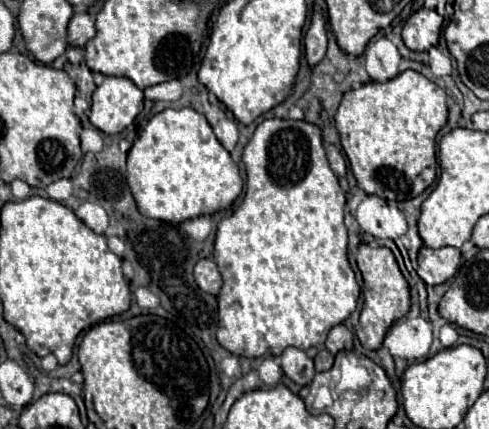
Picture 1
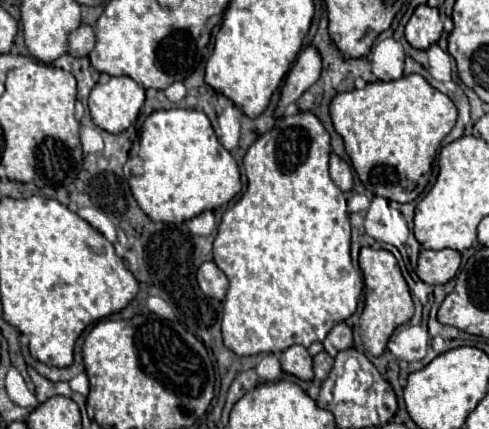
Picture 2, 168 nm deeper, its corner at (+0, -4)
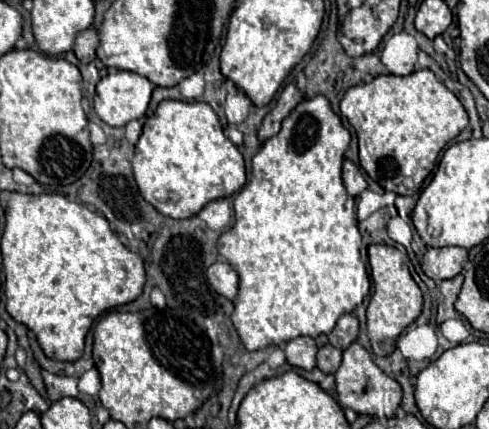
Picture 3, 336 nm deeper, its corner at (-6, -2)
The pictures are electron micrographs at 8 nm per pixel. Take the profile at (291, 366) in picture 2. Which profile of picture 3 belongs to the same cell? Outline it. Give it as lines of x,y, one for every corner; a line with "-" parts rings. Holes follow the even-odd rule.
313,337
291,339
285,347
285,355
293,367
301,367
305,371
311,371
315,367
315,355
317,355
315,339

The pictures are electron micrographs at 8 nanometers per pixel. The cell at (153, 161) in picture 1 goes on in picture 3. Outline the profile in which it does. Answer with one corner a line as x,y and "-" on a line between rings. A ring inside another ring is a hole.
165,99
145,121
135,145
133,173
147,203
173,219
197,215
209,201
231,197
245,185
245,163
239,149
223,135
209,103

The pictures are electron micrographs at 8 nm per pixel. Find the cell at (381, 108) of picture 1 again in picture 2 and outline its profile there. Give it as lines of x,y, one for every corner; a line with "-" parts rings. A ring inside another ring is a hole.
405,75
397,81
375,81
363,89
353,89
337,95
331,101
331,119
335,131
343,137
345,151
363,187
387,201
409,203
417,199
431,179
431,165
443,137
453,129
457,109
453,101
441,91
433,89
421,75

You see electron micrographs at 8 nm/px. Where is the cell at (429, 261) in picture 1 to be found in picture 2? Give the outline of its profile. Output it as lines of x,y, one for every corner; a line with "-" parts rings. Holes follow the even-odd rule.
455,249
441,251
421,251
417,275
429,285
443,285
451,281
461,265
461,253

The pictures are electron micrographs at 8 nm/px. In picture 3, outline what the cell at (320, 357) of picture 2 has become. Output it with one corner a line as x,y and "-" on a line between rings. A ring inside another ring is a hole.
327,343
317,351
317,367
323,373
335,373
339,363
341,363
341,349
335,349
333,345

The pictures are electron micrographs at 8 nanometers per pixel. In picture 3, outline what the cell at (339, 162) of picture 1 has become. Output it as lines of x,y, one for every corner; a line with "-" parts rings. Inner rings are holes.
351,161
343,163
343,183
347,187
347,193
353,195
353,197
357,197
359,193
363,193
367,189
365,177
361,175
359,167
355,163
351,163

